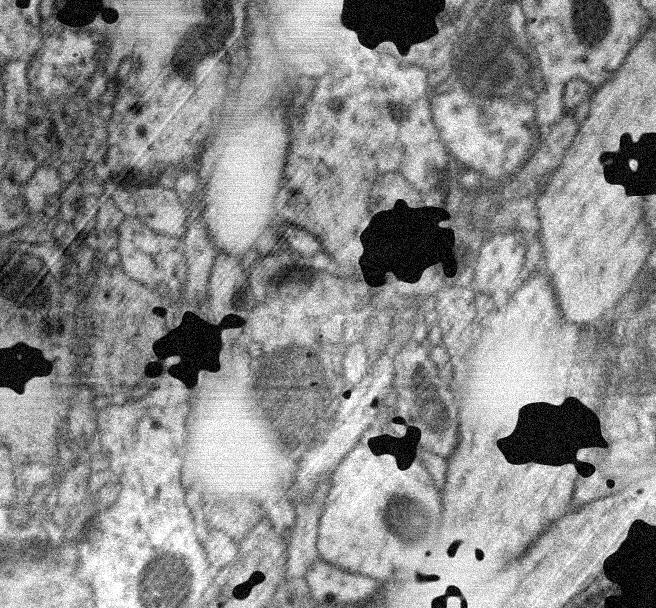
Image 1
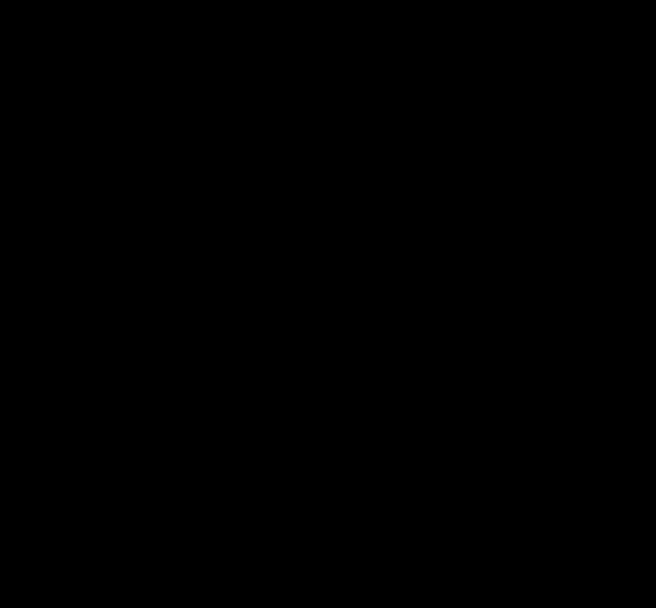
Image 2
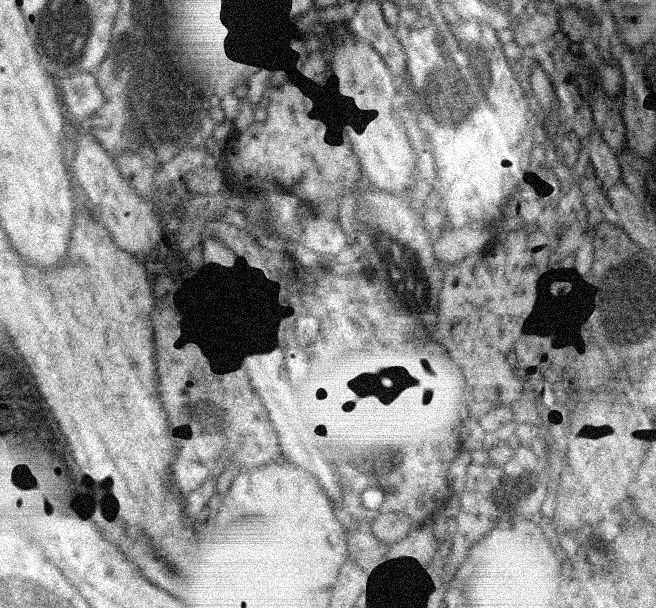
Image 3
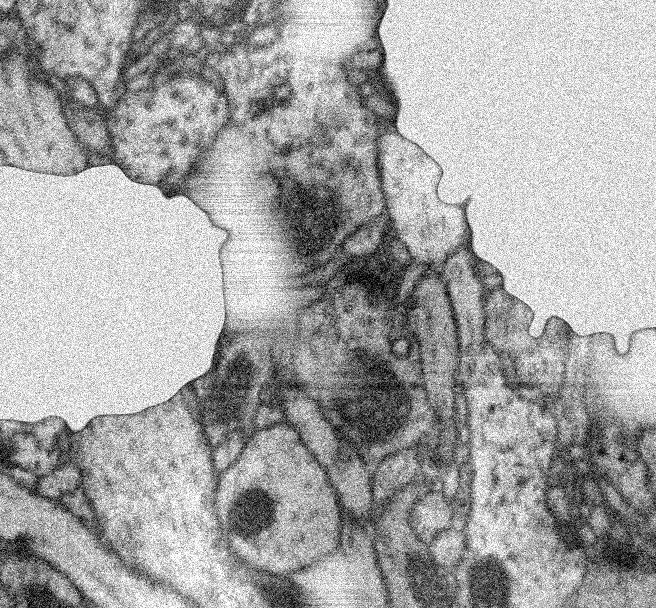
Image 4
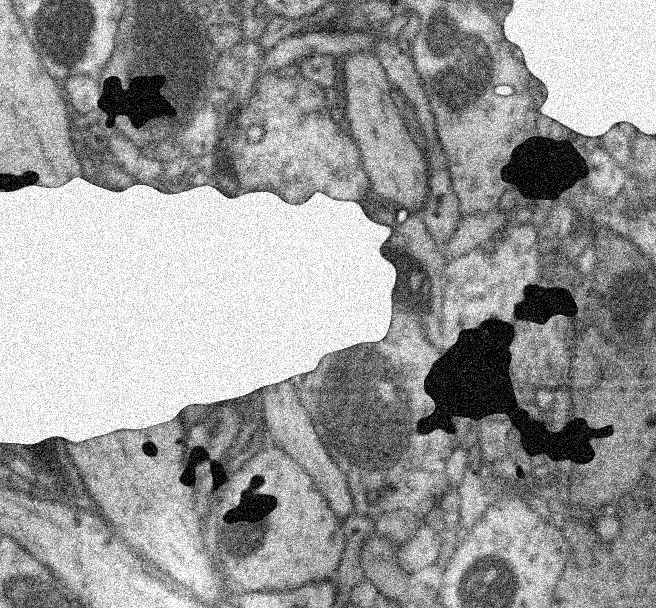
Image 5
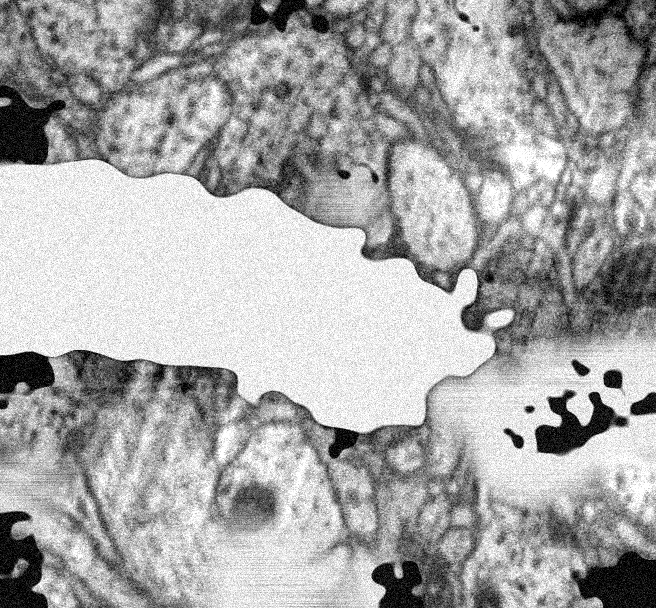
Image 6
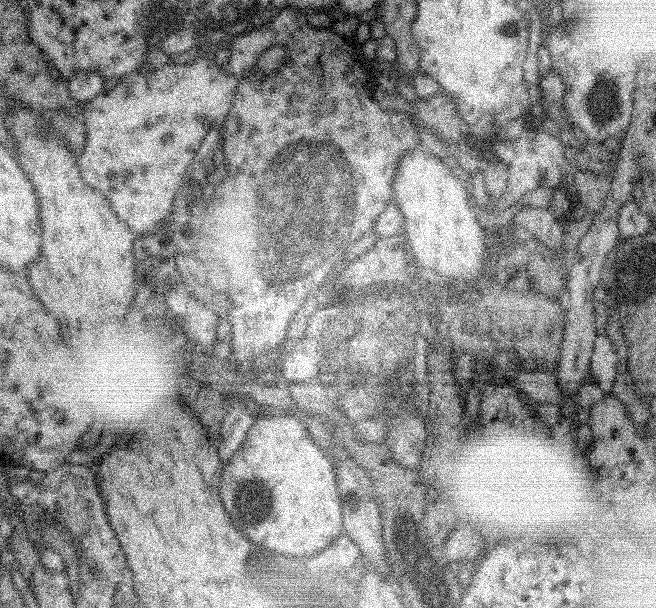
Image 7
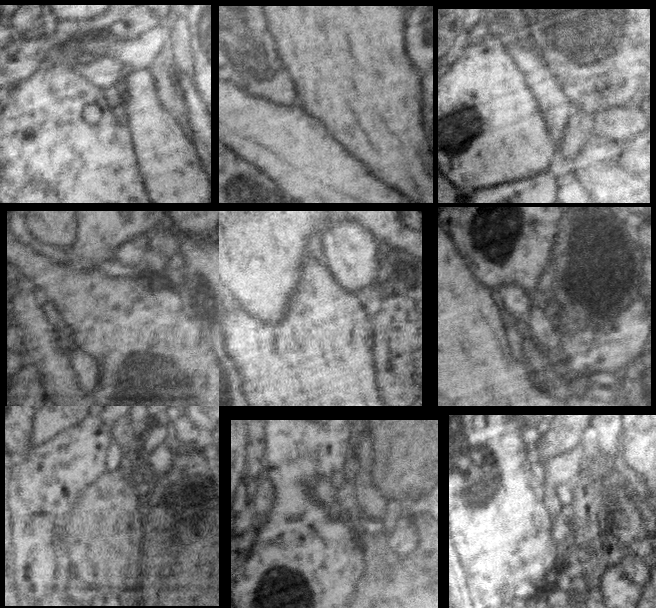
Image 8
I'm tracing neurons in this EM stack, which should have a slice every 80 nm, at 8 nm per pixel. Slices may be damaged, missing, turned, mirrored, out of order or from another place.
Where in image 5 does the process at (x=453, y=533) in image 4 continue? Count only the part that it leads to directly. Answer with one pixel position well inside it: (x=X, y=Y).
(x=422, y=551)

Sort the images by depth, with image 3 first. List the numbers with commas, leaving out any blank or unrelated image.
3, 5, 8, 1, 4, 6, 7

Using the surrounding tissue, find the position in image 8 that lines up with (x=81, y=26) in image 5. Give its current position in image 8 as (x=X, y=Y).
(x=512, y=232)

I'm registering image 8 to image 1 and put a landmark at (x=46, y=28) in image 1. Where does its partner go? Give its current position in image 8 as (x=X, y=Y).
(x=620, y=442)

